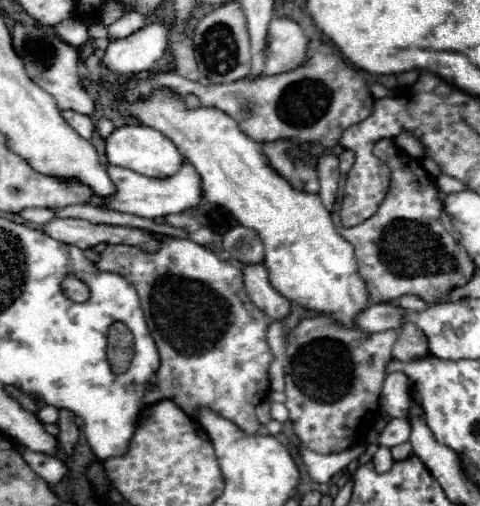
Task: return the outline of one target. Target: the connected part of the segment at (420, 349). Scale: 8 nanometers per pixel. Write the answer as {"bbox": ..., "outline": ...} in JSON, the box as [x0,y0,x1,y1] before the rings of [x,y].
{"bbox":[392,322,428,360],"outline":[[[406,322],[400,328],[400,336],[392,348],[392,356],[396,360],[416,360],[424,358],[428,354],[428,338],[422,330],[416,328],[416,324]]]}

